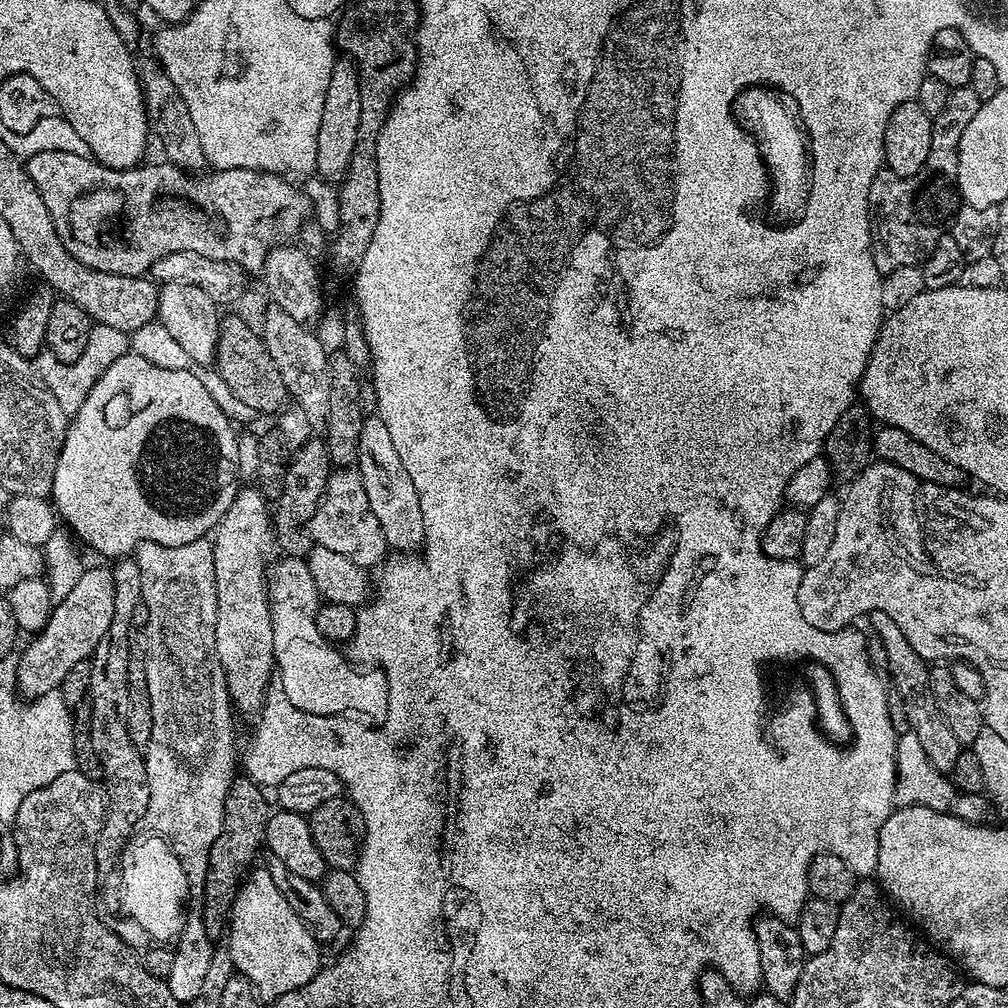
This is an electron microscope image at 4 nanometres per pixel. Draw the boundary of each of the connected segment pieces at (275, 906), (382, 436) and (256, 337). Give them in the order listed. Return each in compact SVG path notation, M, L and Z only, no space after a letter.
M263 866L253 867L236 889L226 929L226 947L233 969L256 987L265 1002L275 1002L282 994L306 986L322 967L321 945L311 928L294 914L290 902L282 898L282 890L274 886L274 878Z
M379 414L369 415L364 421L355 467L365 486L370 508L385 535L387 547L400 554L412 554L423 549L424 523L418 490L414 490L414 482L410 474L406 474L402 458L398 458L398 450L394 450L394 441L386 430L386 422L382 422Z
M225 315L221 319L214 368L241 401L261 414L279 413L289 403L286 384L264 344L263 335L255 327L252 329L240 316Z

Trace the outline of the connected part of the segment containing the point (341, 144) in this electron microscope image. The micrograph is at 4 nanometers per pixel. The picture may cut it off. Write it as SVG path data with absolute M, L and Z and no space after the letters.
M337 59L332 68L330 82L324 99L322 118L316 135L315 171L327 181L339 182L344 179L344 171L350 166L354 146L360 141L360 119L362 118L362 90L360 74L351 59Z

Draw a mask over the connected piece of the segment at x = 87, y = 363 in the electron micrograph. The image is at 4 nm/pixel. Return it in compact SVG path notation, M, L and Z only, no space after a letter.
M93 323L89 341L86 342L82 357L78 358L77 362L60 362L58 358L54 357L51 350L41 351L34 362L37 377L41 384L54 394L62 412L70 418L74 417L81 409L83 402L86 400L86 395L93 389L98 378L109 369L113 362L129 353L131 349L129 348L129 340L131 340L129 333L117 330L112 326L106 326L105 323Z

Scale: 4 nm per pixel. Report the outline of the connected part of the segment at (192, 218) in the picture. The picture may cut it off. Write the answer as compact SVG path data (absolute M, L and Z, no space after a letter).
M42 150L27 157L26 167L34 186L38 186L38 194L42 194L42 202L46 202L46 210L54 220L54 230L62 246L66 246L78 262L99 272L119 276L144 276L158 258L166 258L166 254L175 254L177 250L190 250L193 254L202 254L202 258L234 262L249 274L260 274L272 249L281 243L280 236L292 238L313 215L304 191L274 172L222 168L209 171L209 176L200 176L204 174L189 174L176 164L148 163L134 168L108 168L82 152Z

